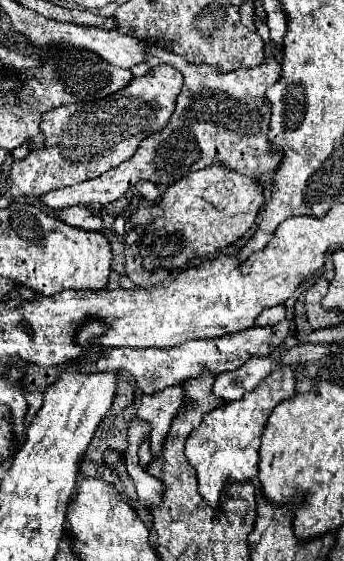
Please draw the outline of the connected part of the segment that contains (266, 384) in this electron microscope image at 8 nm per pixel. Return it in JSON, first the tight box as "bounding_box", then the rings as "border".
{"bounding_box":[185,366,295,508],"border":[[[281,366],[271,372],[259,386],[247,392],[241,400],[221,404],[217,410],[207,414],[199,428],[195,428],[185,442],[185,456],[199,476],[199,494],[211,508],[219,508],[221,492],[225,486],[235,482],[247,482],[249,476],[257,476],[259,466],[259,444],[271,410],[295,396],[295,378],[291,366]]]}

